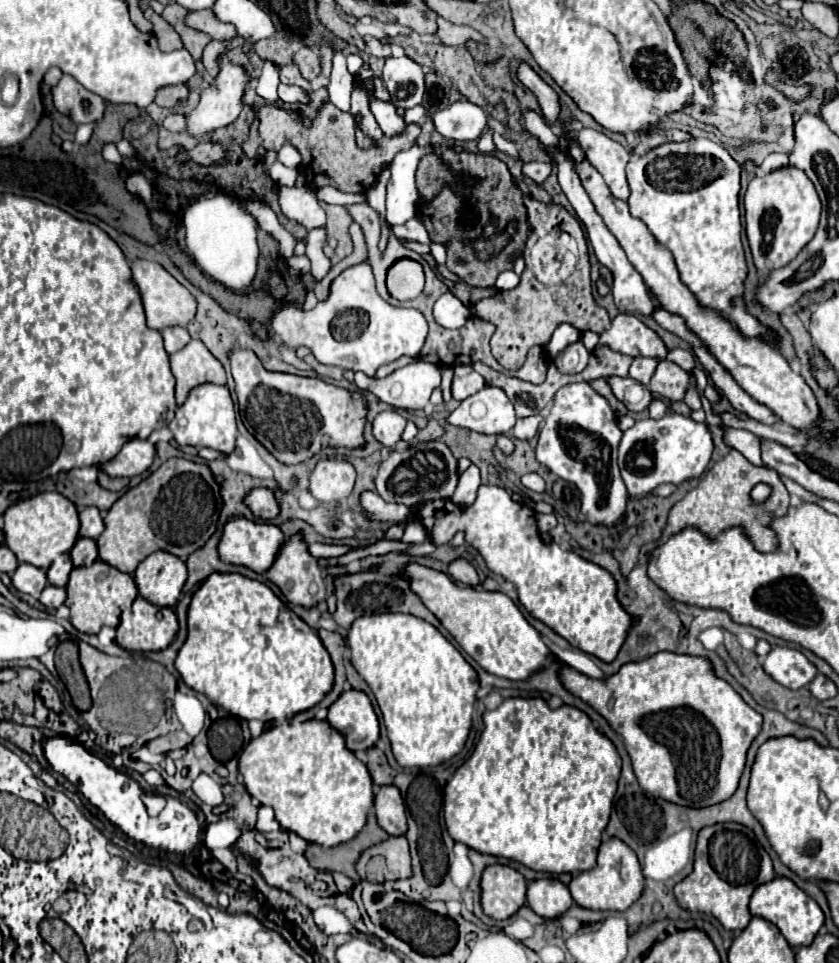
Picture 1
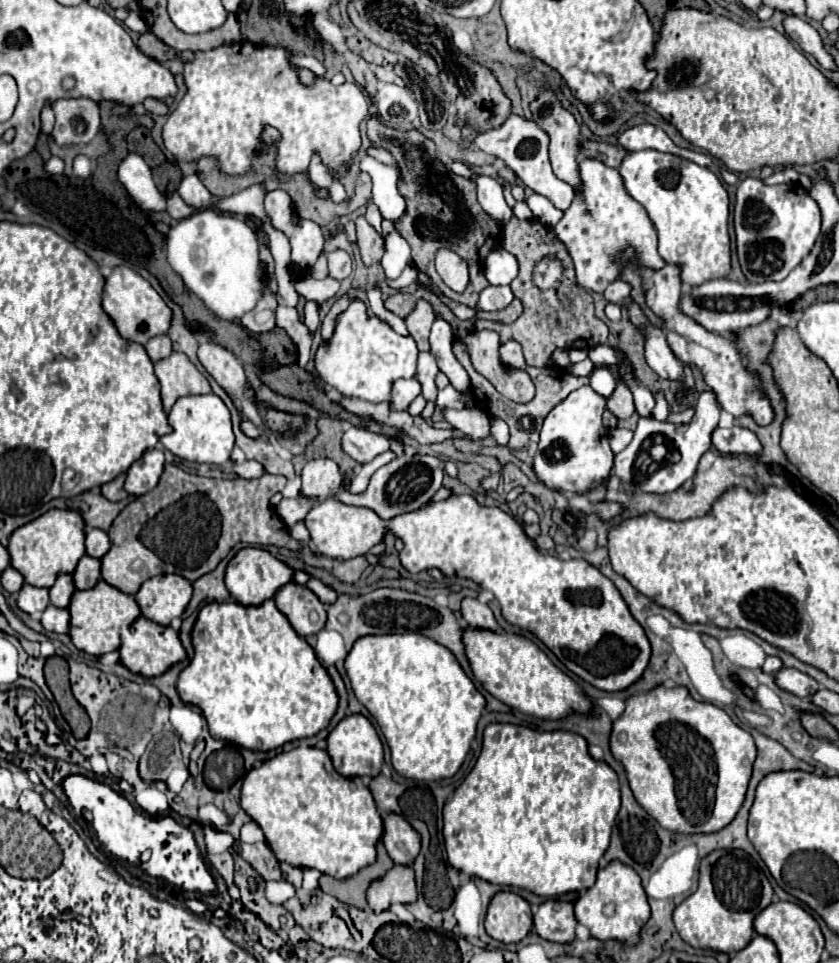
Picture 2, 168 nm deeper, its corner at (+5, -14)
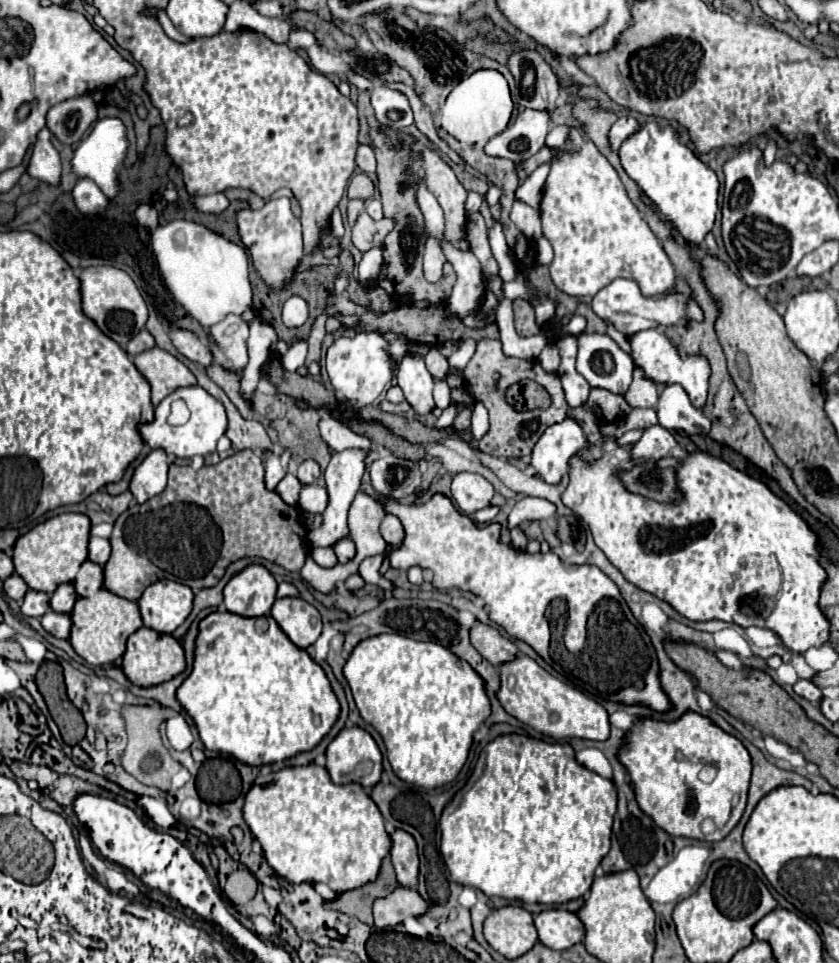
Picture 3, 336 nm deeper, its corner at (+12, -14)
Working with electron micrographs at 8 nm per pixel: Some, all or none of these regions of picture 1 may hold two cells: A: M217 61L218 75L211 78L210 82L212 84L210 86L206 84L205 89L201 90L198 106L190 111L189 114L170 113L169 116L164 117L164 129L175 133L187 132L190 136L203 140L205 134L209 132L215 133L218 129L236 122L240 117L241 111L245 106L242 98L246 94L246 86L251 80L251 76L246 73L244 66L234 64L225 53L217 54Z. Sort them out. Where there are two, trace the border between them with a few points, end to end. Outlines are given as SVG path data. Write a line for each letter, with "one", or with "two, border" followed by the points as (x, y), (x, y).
A: one

